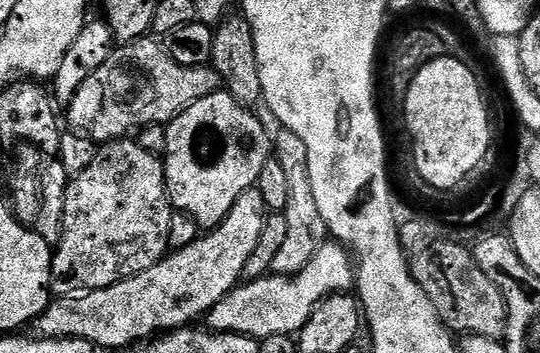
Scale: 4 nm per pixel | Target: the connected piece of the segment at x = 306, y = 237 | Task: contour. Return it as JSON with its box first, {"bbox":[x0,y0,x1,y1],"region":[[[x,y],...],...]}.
{"bbox":[272,128,330,275],"region":[[[281,128],[279,132],[280,134],[277,137],[275,134],[274,137],[274,156],[278,159],[278,163],[282,163],[282,168],[286,170],[290,196],[283,211],[286,219],[286,239],[278,251],[278,256],[274,258],[272,273],[291,275],[302,271],[310,263],[315,253],[329,240],[330,234],[326,227],[326,219],[322,219],[322,211],[318,211],[318,202],[314,199],[314,187],[310,187],[310,155],[306,151],[306,143],[302,143],[302,139],[298,139],[298,135],[294,135],[294,131]]]}

